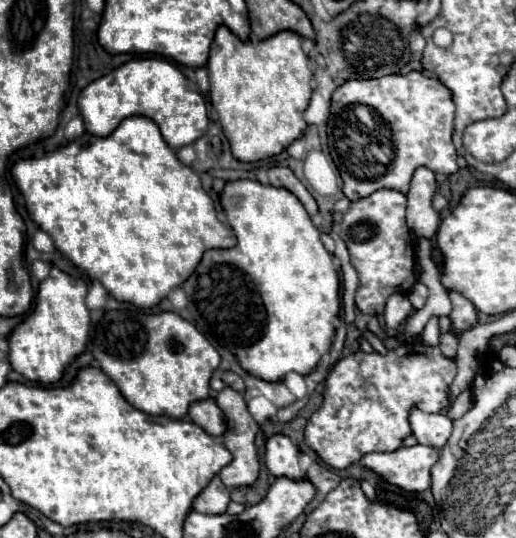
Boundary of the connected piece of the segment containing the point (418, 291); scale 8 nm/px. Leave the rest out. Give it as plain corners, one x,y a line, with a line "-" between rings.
417,283
411,291
409,291
409,301
411,301
411,305
415,307
415,309
421,309
423,305
425,305
425,301
427,301
427,287
423,285
423,283

